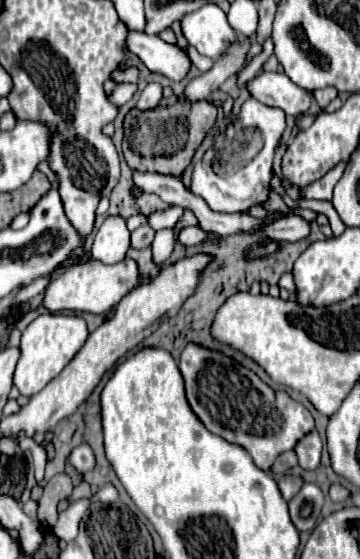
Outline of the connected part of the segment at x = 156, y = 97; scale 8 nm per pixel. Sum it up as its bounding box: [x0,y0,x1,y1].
[138,83,162,109]

